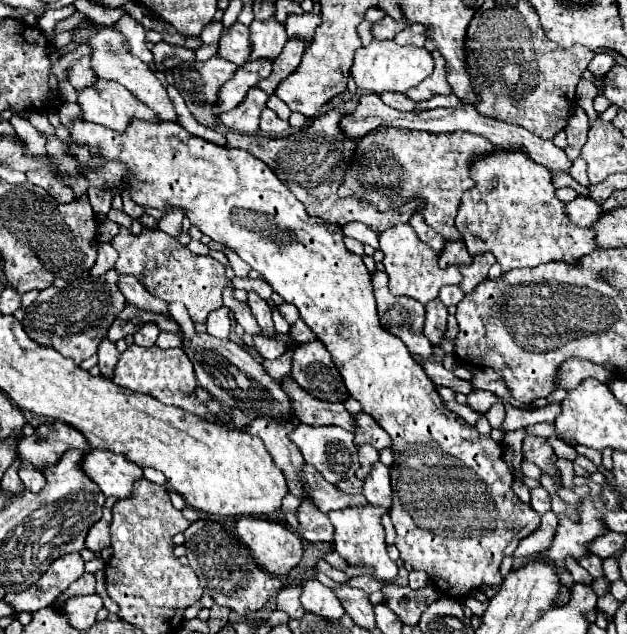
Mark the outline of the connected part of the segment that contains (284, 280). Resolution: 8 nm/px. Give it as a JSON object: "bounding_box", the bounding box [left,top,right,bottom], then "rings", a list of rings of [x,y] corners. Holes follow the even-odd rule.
{"bounding_box":[69,118,541,598],"rings":[[[133,118],[127,130],[121,134],[99,124],[73,122],[69,126],[69,146],[73,144],[87,146],[91,156],[101,158],[79,164],[79,176],[101,170],[111,160],[121,160],[125,164],[125,176],[117,186],[117,192],[129,190],[133,202],[159,212],[181,208],[185,216],[189,216],[191,224],[195,224],[211,240],[237,252],[239,258],[257,270],[285,302],[297,306],[305,324],[331,352],[347,392],[393,440],[391,450],[395,460],[391,464],[391,520],[397,532],[395,546],[401,552],[401,560],[409,562],[413,570],[427,572],[439,592],[453,598],[467,596],[479,586],[499,584],[501,560],[511,556],[517,544],[537,530],[541,516],[513,494],[513,474],[503,460],[503,446],[491,440],[491,436],[481,436],[463,418],[445,410],[443,400],[435,392],[435,384],[425,376],[417,360],[411,358],[407,346],[381,328],[373,298],[371,274],[367,272],[361,256],[351,254],[345,248],[341,228],[311,218],[305,212],[305,206],[259,158],[243,150],[221,148],[203,138],[191,136],[181,124],[175,122],[147,122]],[[491,508],[497,510],[495,530],[491,530]]]}

